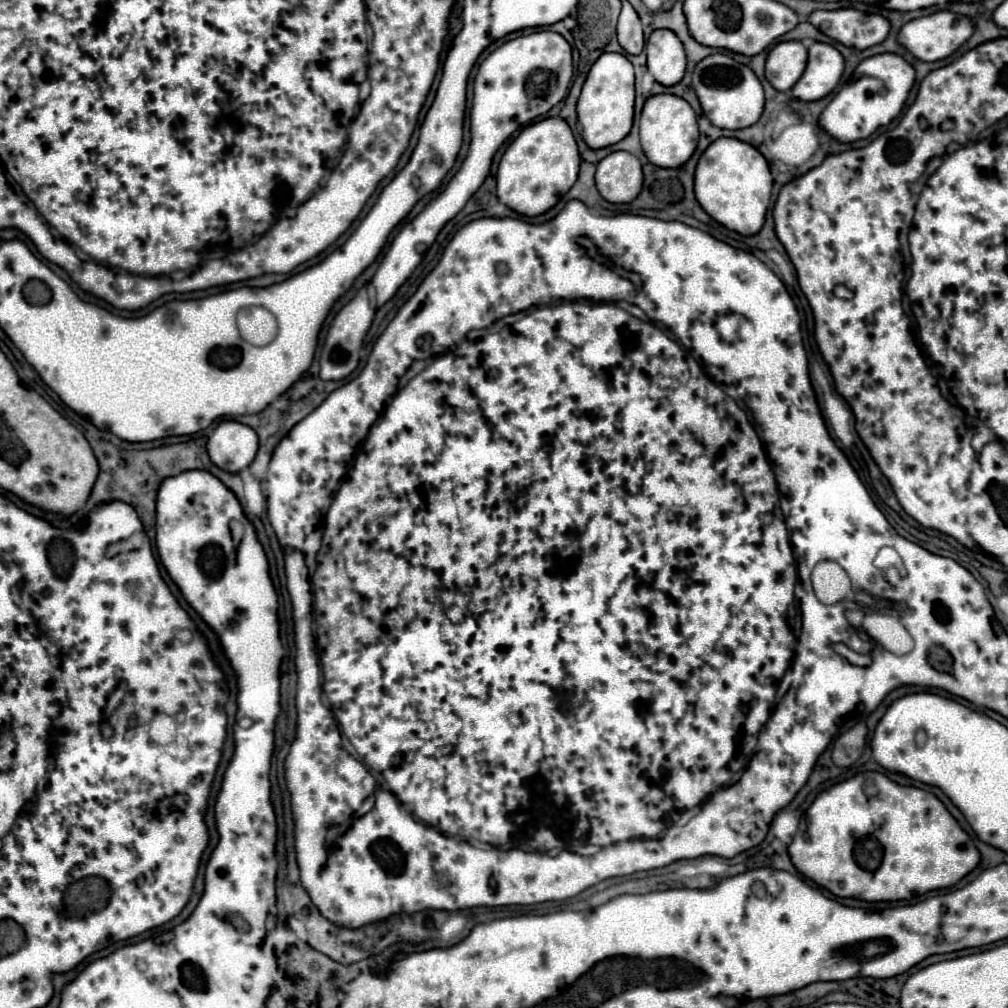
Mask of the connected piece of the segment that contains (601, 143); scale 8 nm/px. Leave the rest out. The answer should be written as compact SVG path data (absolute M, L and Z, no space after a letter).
M602 53L588 71L580 99L578 121L584 125L582 137L588 147L602 149L622 141L633 125L635 104L635 73L632 63L620 53Z

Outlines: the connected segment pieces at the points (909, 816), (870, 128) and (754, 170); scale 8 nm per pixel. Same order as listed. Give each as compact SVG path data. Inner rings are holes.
M876 771L856 775L822 791L802 817L788 853L794 867L804 877L836 897L856 897L864 901L900 901L910 899L910 895L924 895L928 891L952 887L980 861L980 853L972 839L936 795L918 787L898 785ZM866 781L872 783L872 793L866 787Z
M882 53L864 59L852 79L840 89L840 93L826 105L818 125L836 141L852 143L870 137L880 125L888 125L902 111L908 93L914 85L914 69L894 53Z
M720 137L702 153L696 167L696 199L702 209L724 227L740 235L758 233L766 221L770 193L770 167L756 147L734 137Z

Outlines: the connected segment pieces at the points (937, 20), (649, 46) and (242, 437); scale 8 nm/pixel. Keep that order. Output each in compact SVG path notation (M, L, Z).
M938 11L926 17L918 17L908 21L900 31L898 31L898 43L906 47L916 59L920 61L938 61L948 55L952 55L974 31L974 25L968 17L950 13L950 11Z
M656 29L646 41L648 71L666 87L682 81L686 71L686 53L680 39L668 29Z
M222 421L208 437L210 461L228 473L242 473L258 451L258 435L238 421Z

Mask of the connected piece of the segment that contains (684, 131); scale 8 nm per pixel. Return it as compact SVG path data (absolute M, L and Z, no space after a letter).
M652 95L642 109L640 141L650 163L658 167L668 167L668 169L676 169L684 165L692 157L698 145L698 121L696 121L694 109L682 97Z

